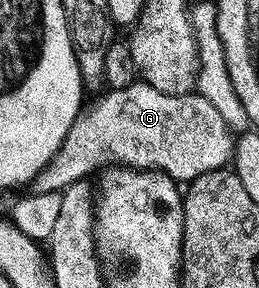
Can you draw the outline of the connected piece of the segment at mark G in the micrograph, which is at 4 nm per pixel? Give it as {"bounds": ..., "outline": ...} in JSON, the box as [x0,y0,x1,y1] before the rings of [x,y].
{"bounds":[30,80,234,193],"outline":[[[135,80],[129,87],[107,93],[76,117],[62,148],[30,183],[31,193],[62,192],[70,184],[87,179],[95,166],[103,167],[107,154],[133,170],[158,170],[180,184],[211,170],[223,170],[231,163],[234,131],[222,120],[218,108],[199,92],[167,94],[148,82]]]}

